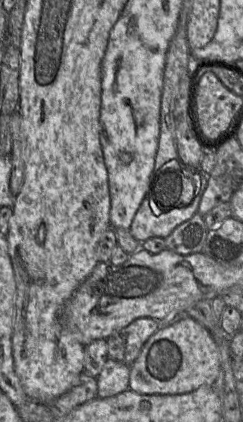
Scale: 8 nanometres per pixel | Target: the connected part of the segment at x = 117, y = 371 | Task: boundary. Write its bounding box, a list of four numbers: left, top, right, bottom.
[96,358,130,398]

